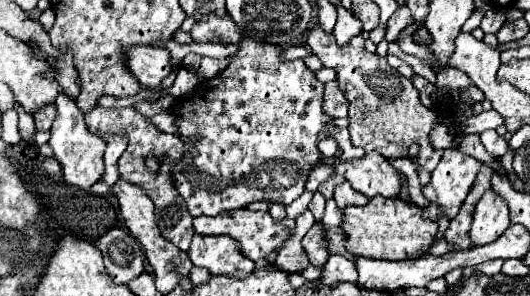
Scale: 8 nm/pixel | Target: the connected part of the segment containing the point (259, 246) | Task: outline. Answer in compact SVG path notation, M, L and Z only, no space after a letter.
M248 208L242 210L232 210L232 212L224 212L218 216L198 216L194 218L194 230L196 234L224 234L230 236L234 240L238 240L240 250L254 262L258 260L266 260L272 252L280 252L282 246L292 238L292 232L296 228L296 222L292 218L284 218L284 220L274 220L270 216L270 212L252 212Z

